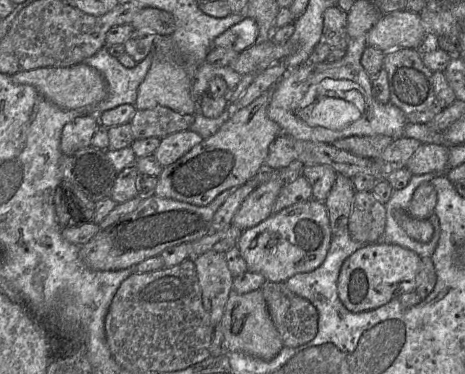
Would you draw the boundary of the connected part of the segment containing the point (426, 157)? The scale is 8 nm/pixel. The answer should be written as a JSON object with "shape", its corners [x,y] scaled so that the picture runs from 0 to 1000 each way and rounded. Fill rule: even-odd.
{"shape":[[[905,385],[880,425],[873,449],[886,468],[953,463],[963,455],[966,393],[955,385]]]}

